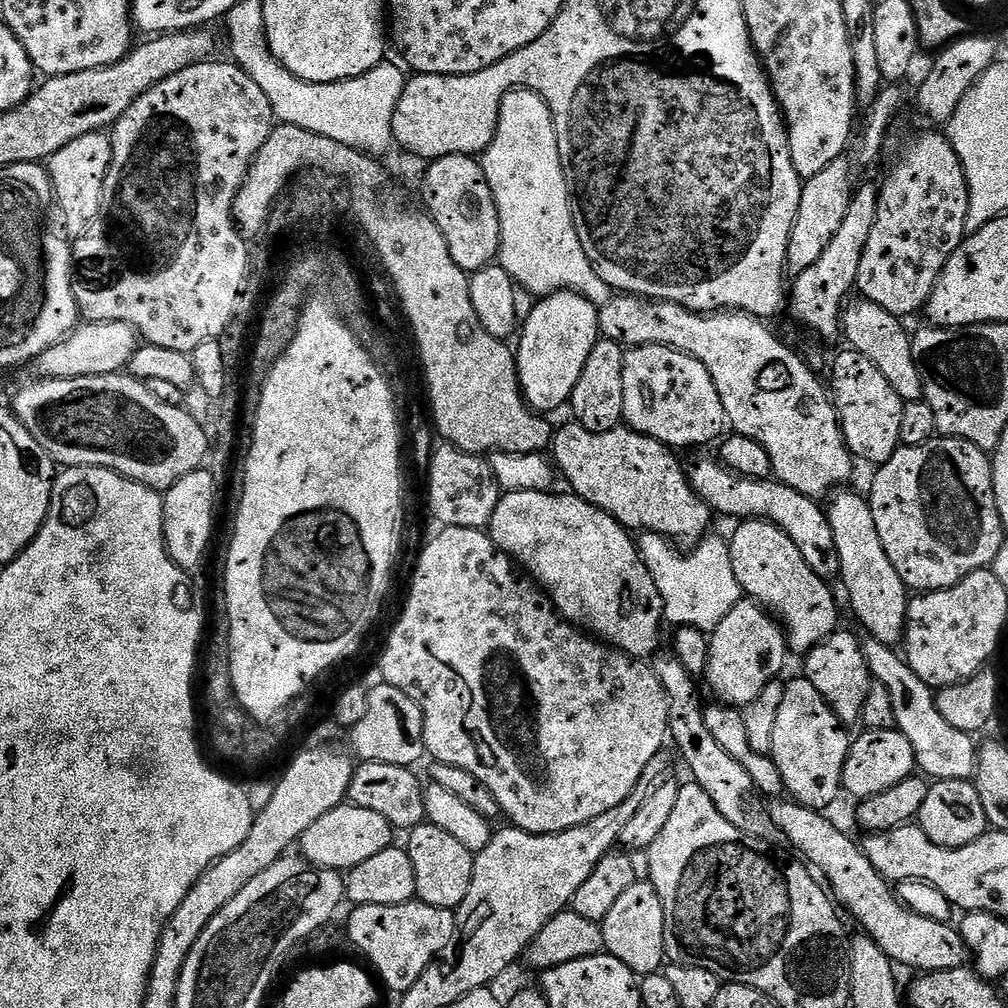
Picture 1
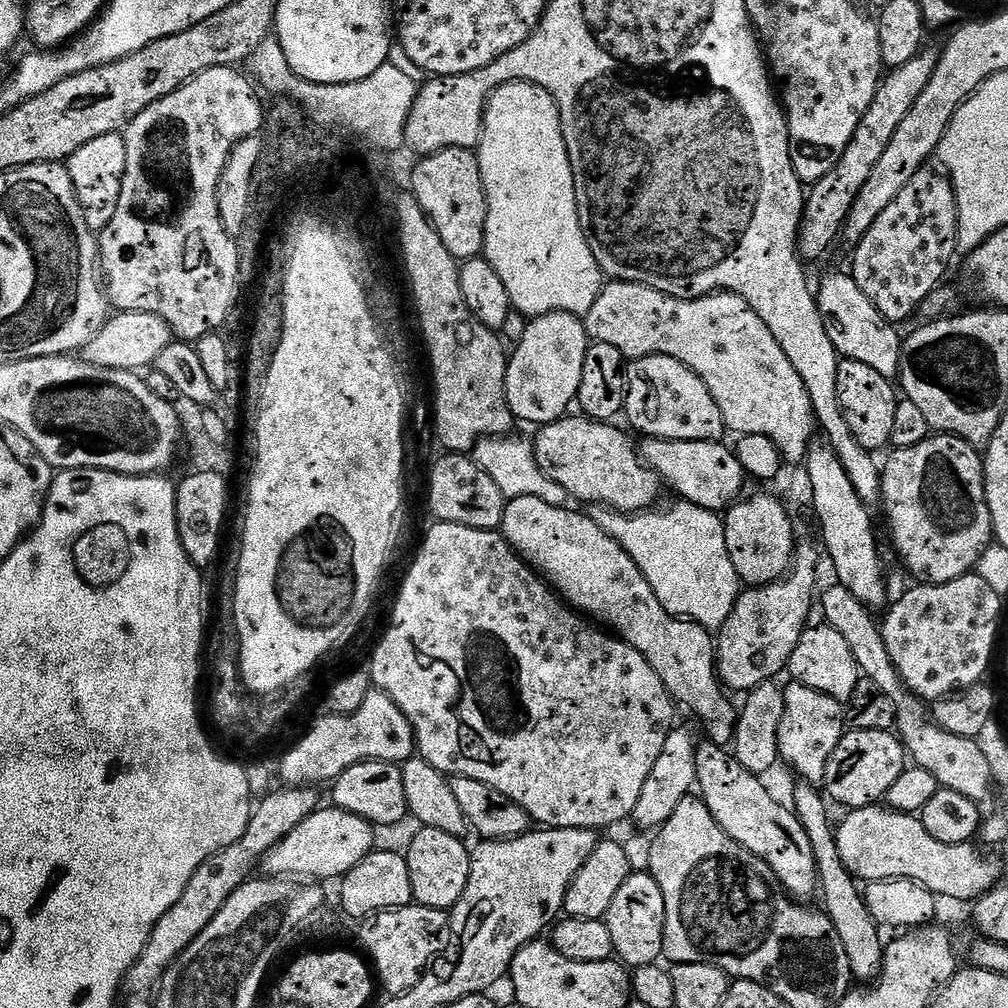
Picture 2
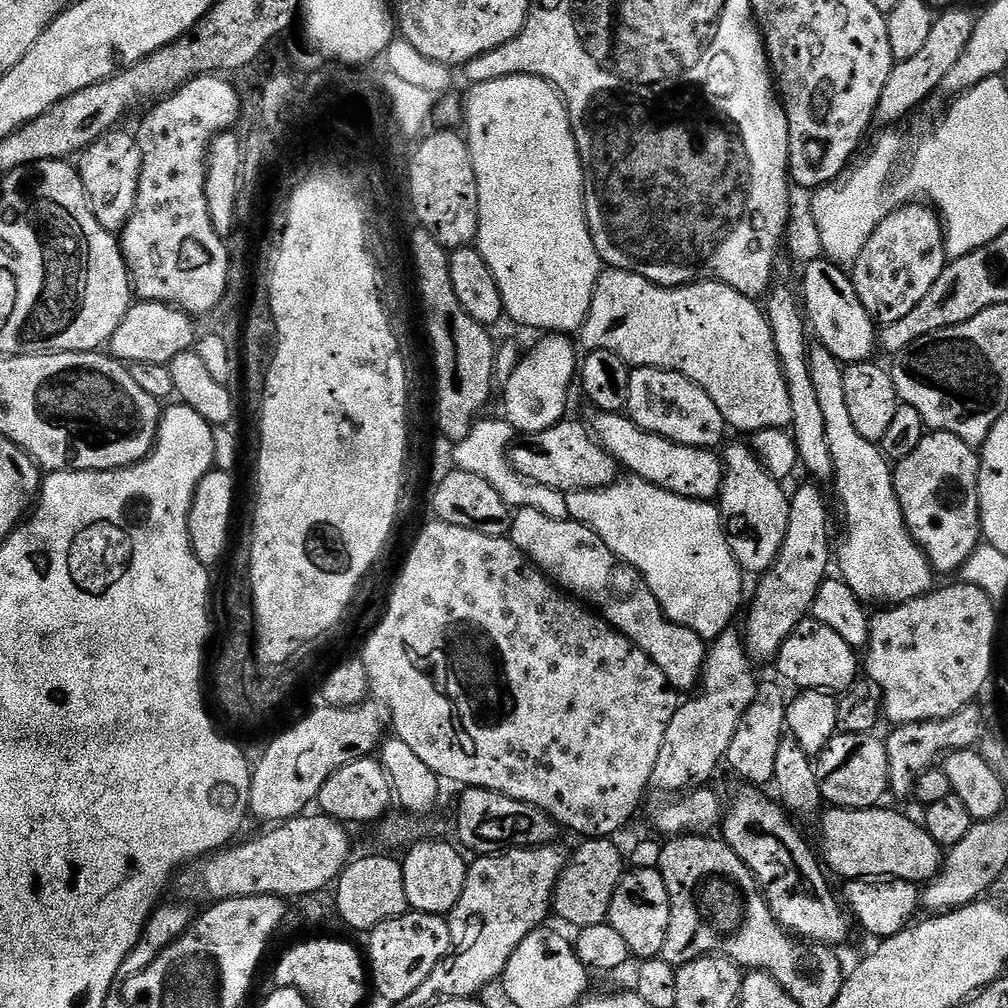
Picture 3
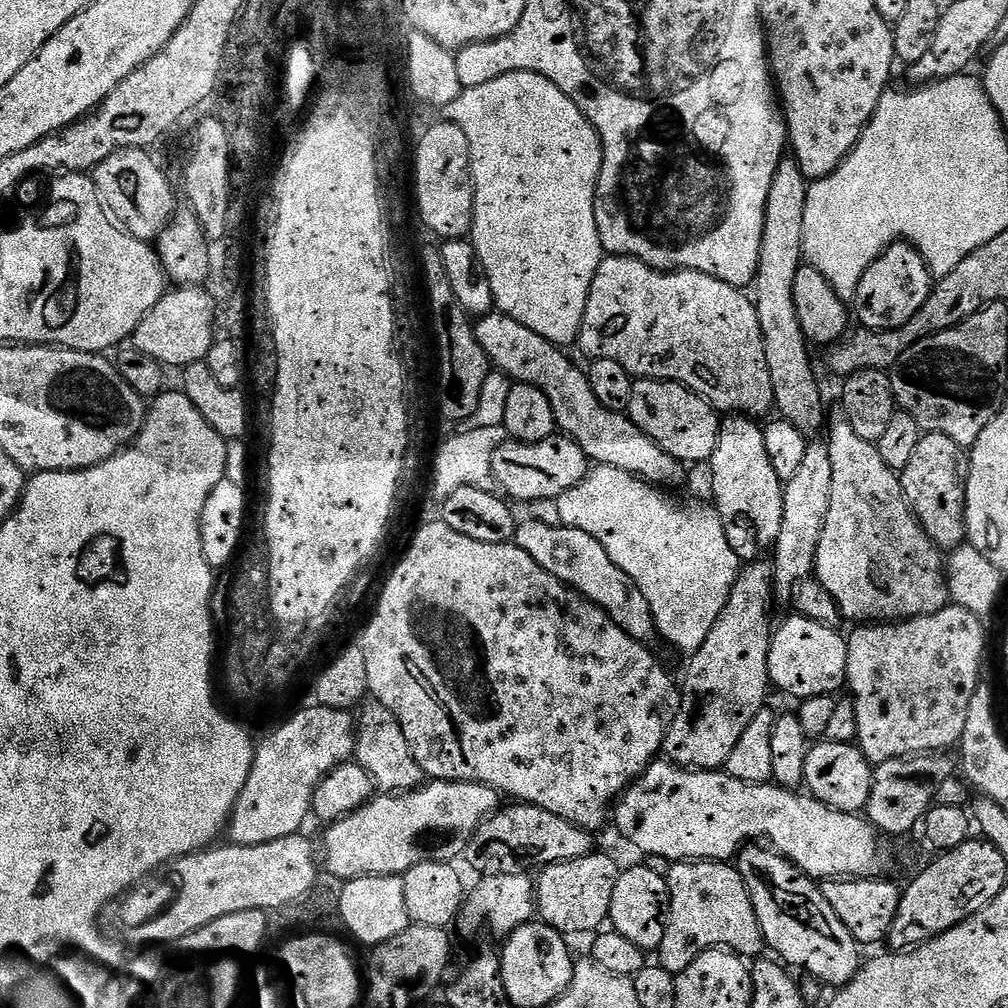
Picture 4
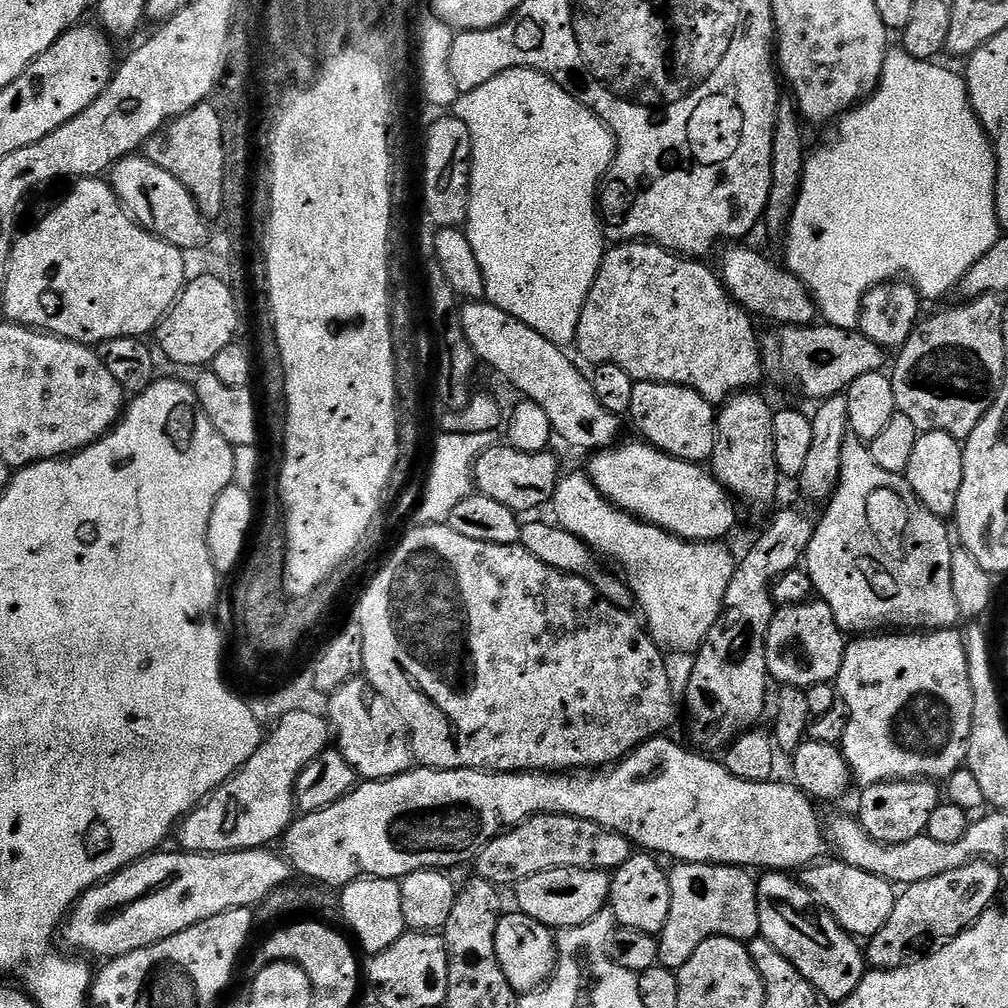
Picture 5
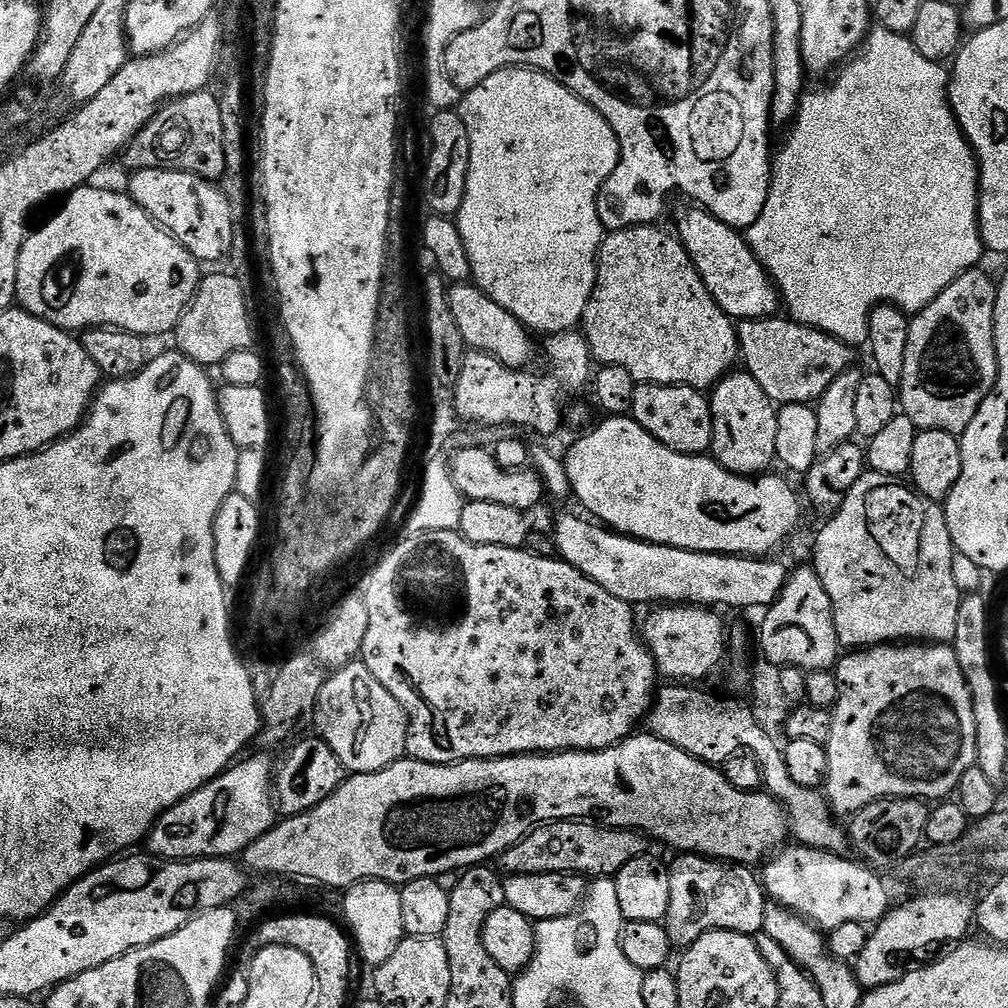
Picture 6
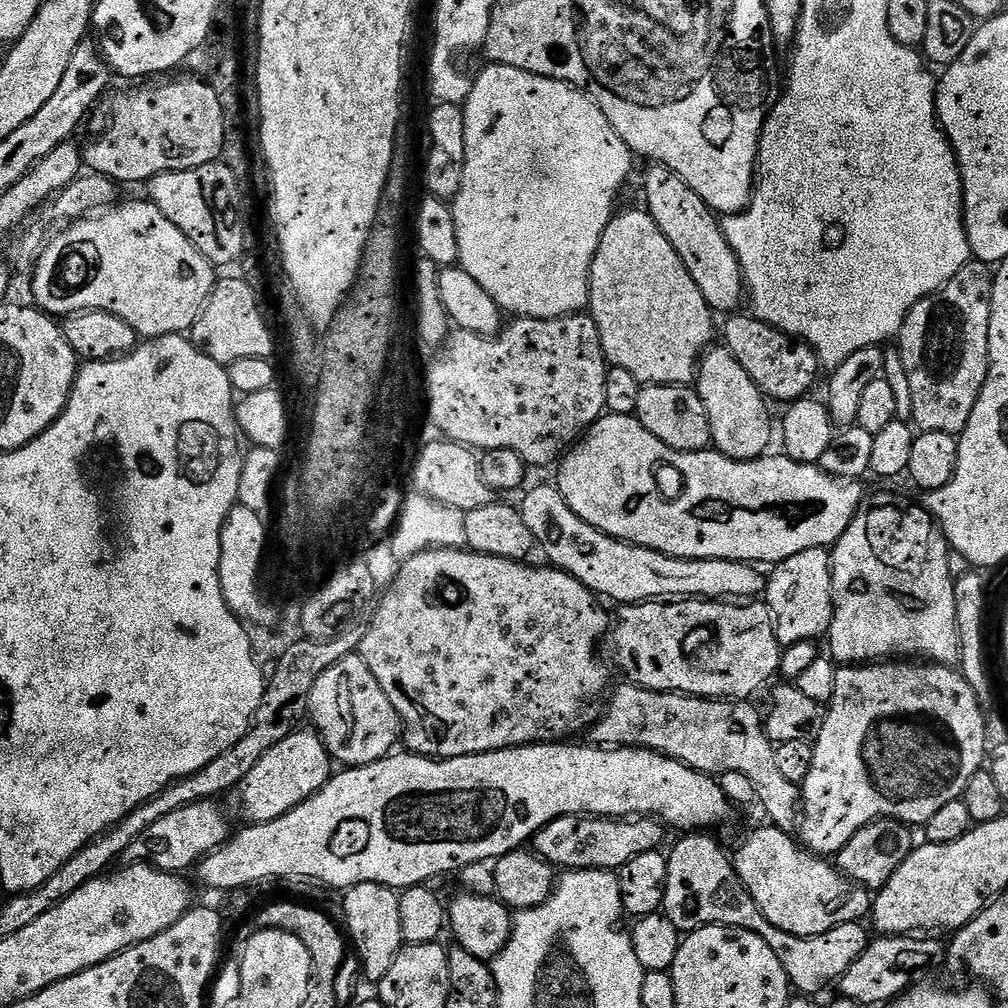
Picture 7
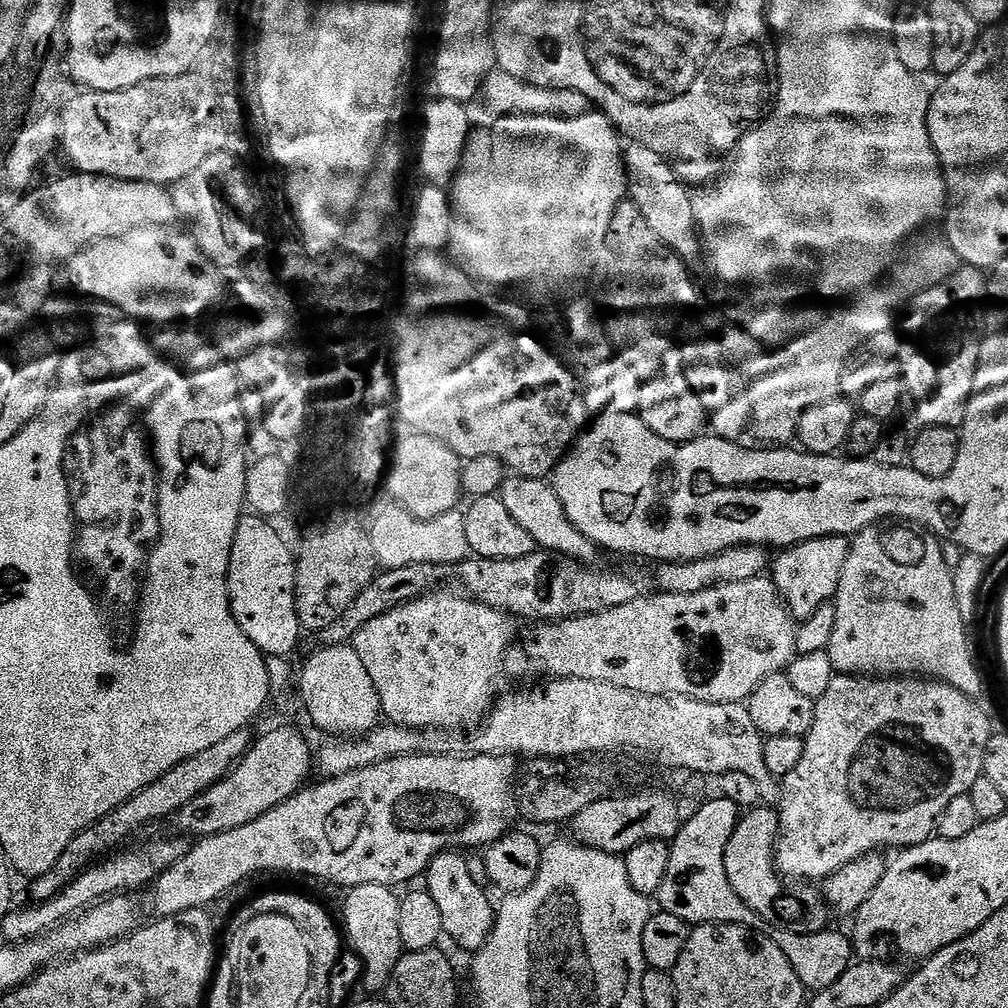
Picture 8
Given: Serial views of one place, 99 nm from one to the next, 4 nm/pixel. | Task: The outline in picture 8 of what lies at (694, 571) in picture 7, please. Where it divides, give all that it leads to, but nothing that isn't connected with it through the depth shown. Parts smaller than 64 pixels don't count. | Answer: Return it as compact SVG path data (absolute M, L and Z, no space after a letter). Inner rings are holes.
M508 478L500 485L498 495L506 510L510 510L510 518L514 518L514 522L518 522L518 526L522 526L522 530L526 530L530 538L534 538L537 549L567 556L569 560L585 566L597 563L598 549L595 542L586 538L586 534L578 531L574 522L566 518L566 510L562 510L562 502L551 483L543 479Z

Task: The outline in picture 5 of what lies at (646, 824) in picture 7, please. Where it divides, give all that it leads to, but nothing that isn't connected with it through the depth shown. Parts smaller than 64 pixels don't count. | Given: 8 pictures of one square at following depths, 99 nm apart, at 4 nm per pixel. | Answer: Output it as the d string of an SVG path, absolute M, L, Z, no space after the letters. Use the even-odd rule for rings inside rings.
M540 814L514 825L476 855L475 875L497 886L515 886L521 880L551 868L603 868L615 870L634 854L634 845L622 834L601 824L562 814Z

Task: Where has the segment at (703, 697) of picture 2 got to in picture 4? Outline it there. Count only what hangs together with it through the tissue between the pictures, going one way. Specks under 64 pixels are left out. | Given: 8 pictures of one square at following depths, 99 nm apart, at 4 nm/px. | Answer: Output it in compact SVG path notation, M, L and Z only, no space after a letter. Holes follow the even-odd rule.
M524 518L517 523L514 543L526 550L526 554L530 554L530 558L534 558L538 566L554 574L554 578L558 578L563 584L567 584L587 600L606 610L611 620L622 626L622 630L626 630L630 638L645 642L657 639L658 633L650 602L646 602L646 597L642 595L642 590L638 590L634 578L630 578L626 570L618 570L618 566L614 566L610 554L602 550L602 542L598 542L598 538L586 534L586 530L563 526L555 528L546 526L546 522Z

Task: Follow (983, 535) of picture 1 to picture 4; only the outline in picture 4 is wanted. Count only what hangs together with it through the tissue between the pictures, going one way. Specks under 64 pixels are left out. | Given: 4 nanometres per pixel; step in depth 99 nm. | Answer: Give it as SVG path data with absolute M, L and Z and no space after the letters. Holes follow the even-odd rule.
M929 432L921 435L910 463L899 473L904 497L912 508L912 513L926 530L926 534L941 550L951 550L965 543L966 526L966 486L968 485L968 456L965 449L946 438L946 434Z

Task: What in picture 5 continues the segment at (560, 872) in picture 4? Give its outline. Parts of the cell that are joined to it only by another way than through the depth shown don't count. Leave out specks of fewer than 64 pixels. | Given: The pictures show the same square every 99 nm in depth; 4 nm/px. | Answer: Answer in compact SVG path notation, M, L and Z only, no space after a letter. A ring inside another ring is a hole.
M551 868L515 885L515 907L553 930L582 926L609 907L612 877L603 868Z

